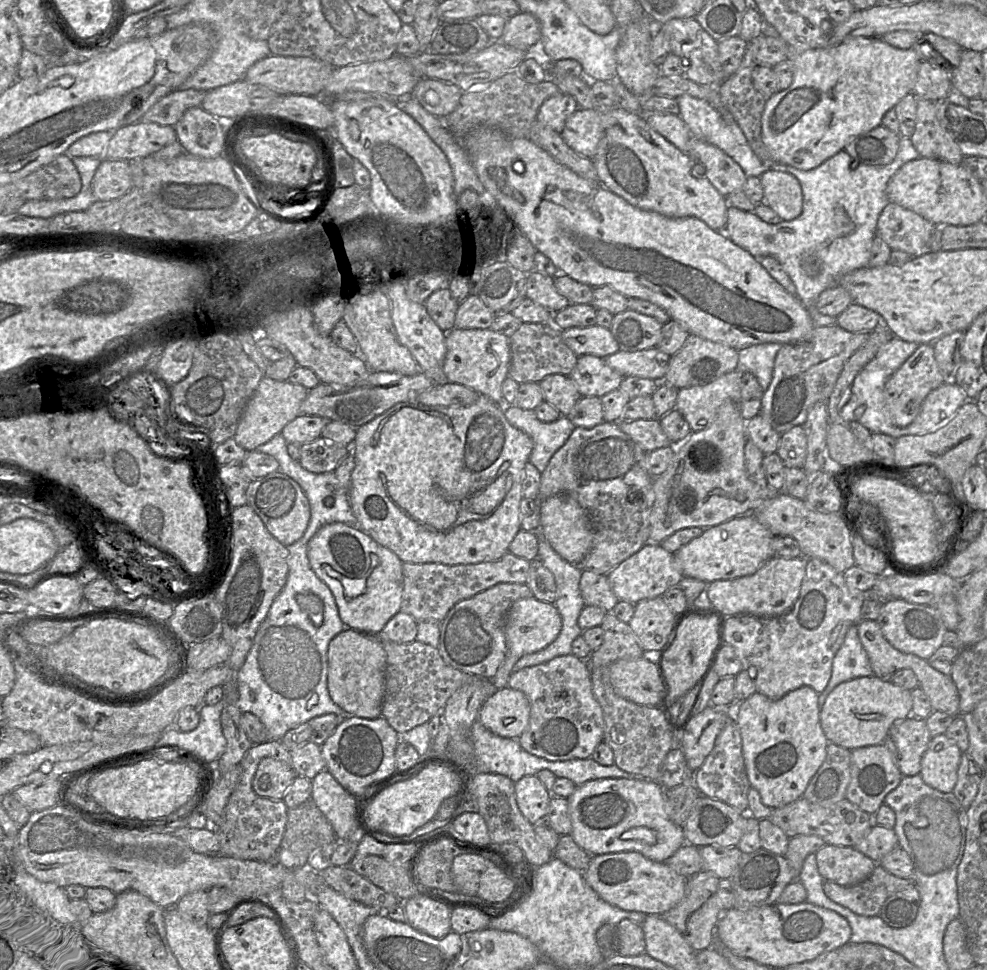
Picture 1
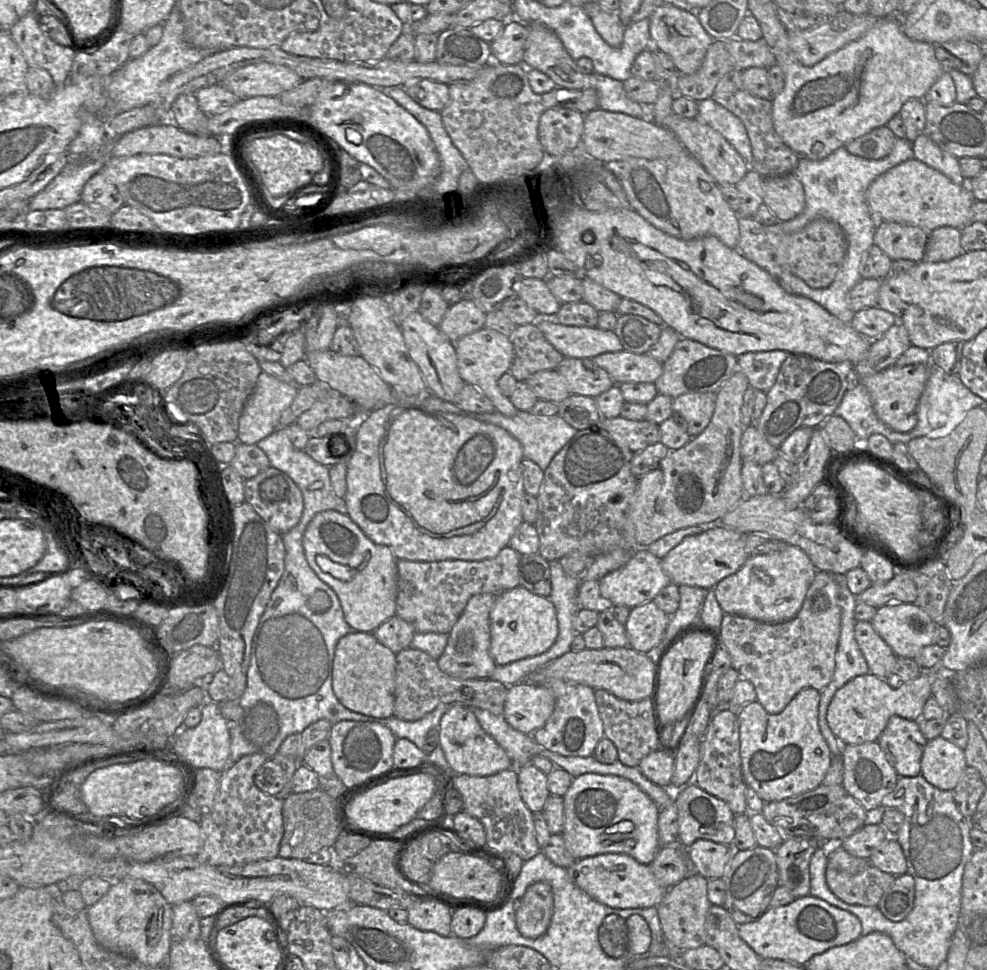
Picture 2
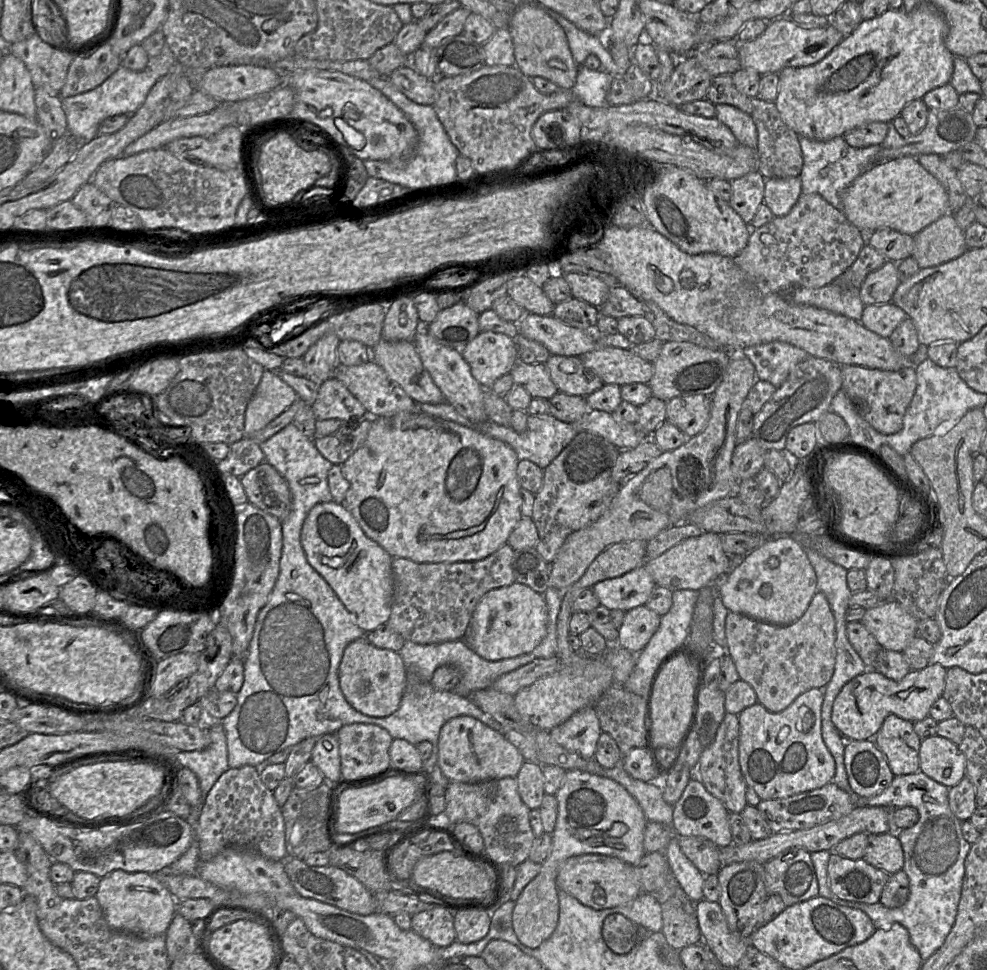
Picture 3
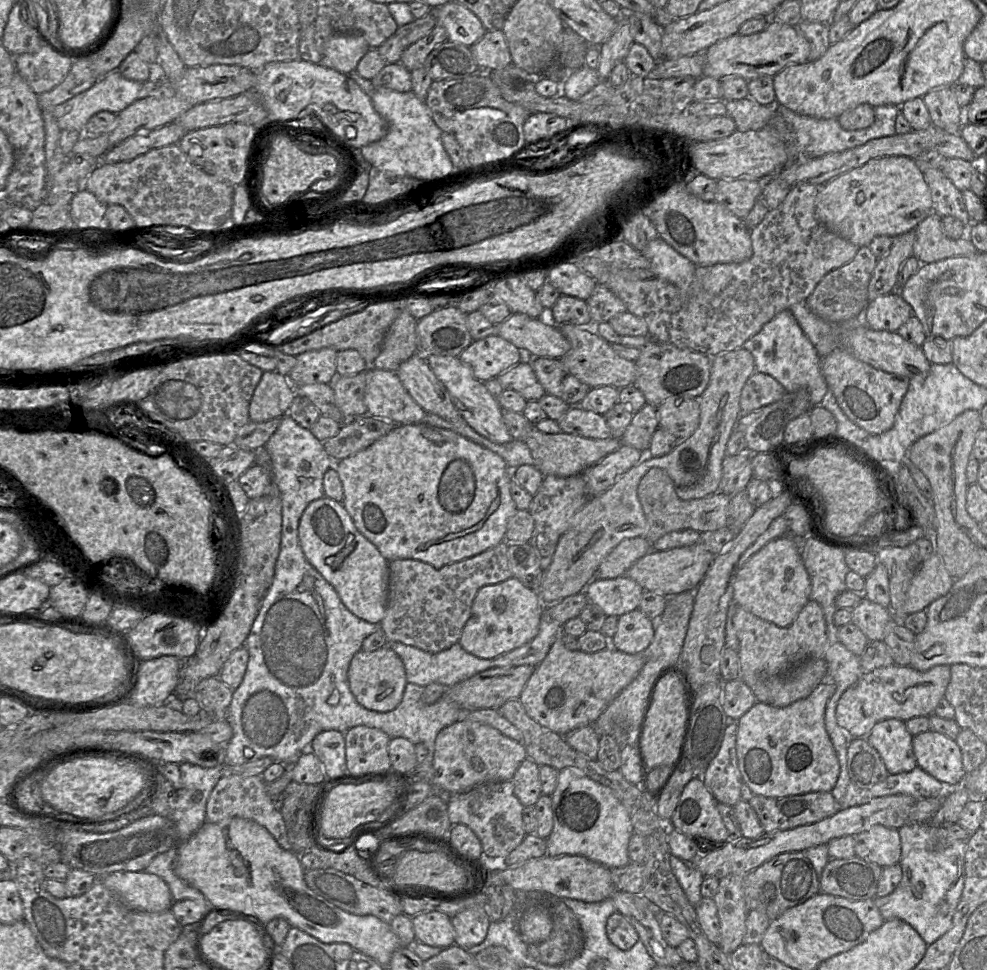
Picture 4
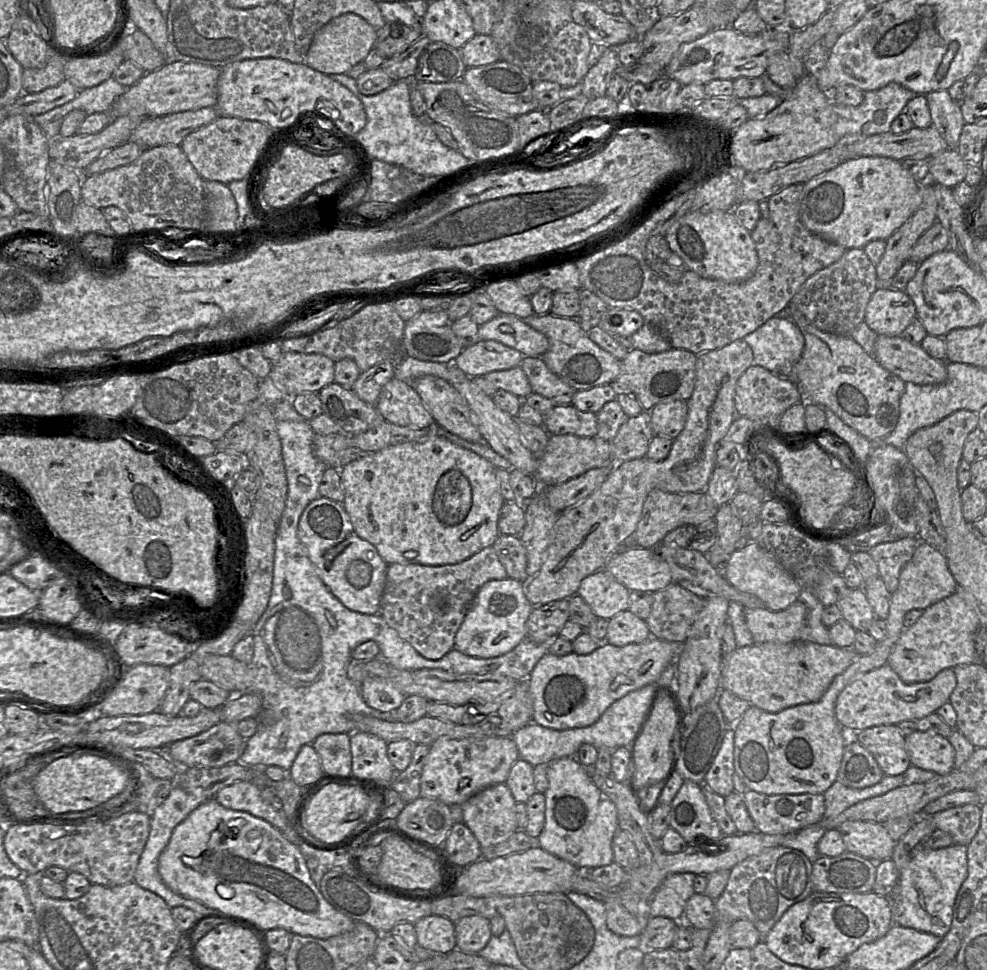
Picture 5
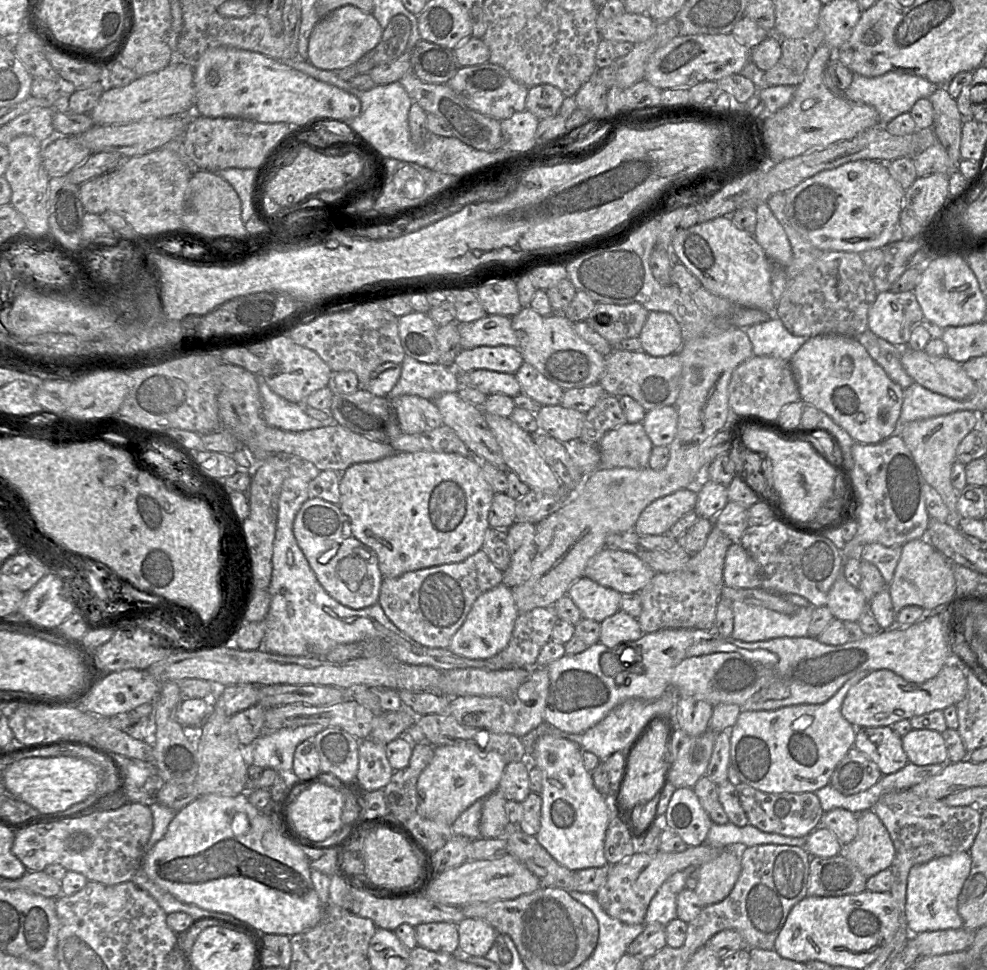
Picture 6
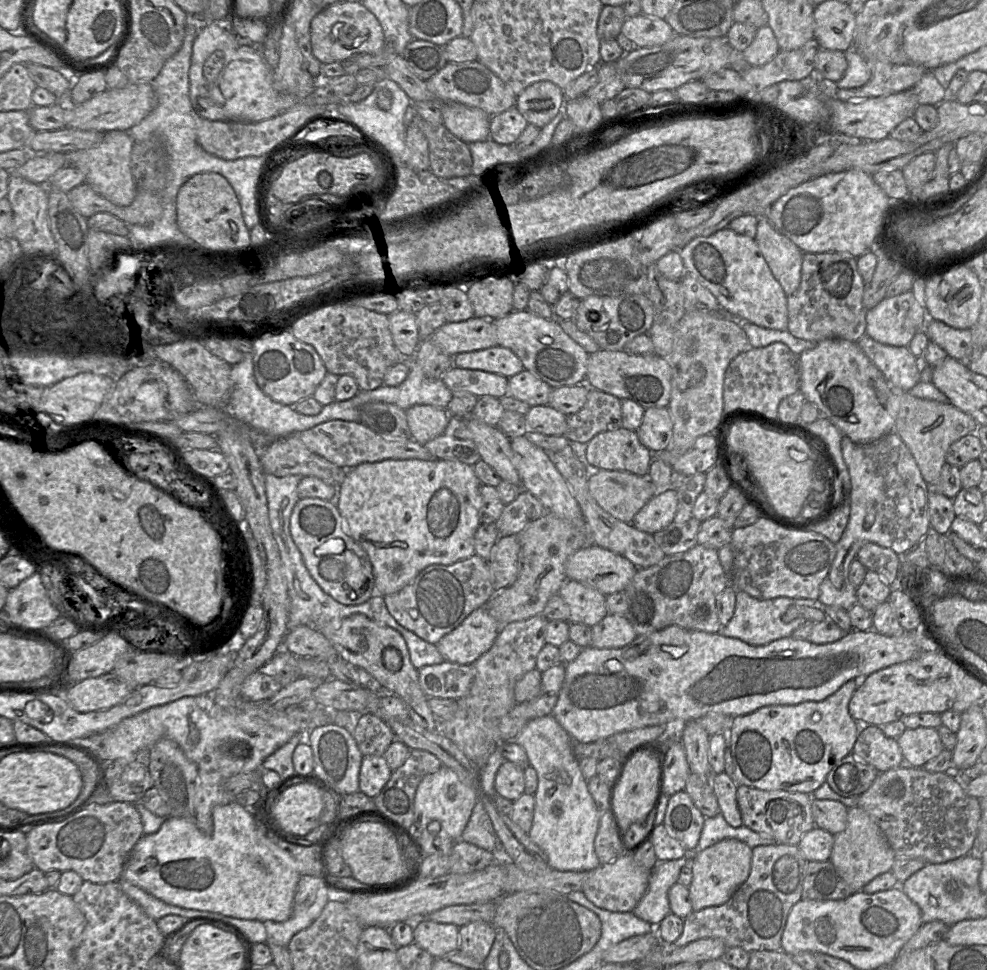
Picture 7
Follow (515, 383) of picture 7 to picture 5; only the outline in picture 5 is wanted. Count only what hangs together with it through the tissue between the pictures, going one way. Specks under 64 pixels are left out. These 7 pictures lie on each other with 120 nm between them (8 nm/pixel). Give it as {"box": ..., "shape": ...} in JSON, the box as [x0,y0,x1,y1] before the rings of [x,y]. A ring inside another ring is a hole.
{"box":[520,357,576,405],"shape":[[[524,357],[520,367],[525,372],[533,393],[550,399],[556,405],[570,404],[572,402],[576,390],[551,372],[541,357]]]}

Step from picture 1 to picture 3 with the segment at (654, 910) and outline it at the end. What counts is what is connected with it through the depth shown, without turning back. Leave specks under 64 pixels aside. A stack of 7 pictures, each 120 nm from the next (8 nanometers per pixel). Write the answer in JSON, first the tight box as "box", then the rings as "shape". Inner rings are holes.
{"box":[556,854,642,910],"shape":[[[582,854],[568,858],[559,869],[556,886],[594,910],[627,904],[642,893],[635,866],[616,857],[599,854]]]}

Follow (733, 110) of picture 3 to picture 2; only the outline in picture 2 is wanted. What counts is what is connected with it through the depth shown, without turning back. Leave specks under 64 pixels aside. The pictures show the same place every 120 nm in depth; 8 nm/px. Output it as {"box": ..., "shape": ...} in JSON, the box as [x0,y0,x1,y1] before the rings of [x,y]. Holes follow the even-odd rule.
{"box":[695,98,753,168],"shape":[[[712,98],[697,103],[698,114],[695,118],[722,134],[751,168],[753,158],[751,143],[743,122]]]}

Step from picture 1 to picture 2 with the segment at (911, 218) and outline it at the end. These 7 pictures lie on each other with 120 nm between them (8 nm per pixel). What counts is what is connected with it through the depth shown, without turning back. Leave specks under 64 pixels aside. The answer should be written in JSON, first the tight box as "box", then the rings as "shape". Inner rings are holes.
{"box":[873,221,928,262],"shape":[[[878,221],[873,244],[893,260],[907,259],[921,262],[928,233],[924,229],[895,222]]]}

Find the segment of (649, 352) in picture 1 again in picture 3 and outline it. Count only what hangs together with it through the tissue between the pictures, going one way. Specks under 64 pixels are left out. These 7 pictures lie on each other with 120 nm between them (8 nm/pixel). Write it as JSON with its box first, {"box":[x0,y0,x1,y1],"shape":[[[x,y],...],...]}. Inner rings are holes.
{"box":[578,345,654,384],"shape":[[[598,345],[594,350],[578,357],[604,384],[648,384],[654,373],[653,363],[643,360],[630,348]]]}

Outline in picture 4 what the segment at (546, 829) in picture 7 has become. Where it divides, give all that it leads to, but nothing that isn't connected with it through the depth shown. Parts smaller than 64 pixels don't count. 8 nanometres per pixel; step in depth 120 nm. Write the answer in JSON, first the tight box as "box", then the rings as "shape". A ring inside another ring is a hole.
{"box":[546,768,634,868],"shape":[[[572,768],[558,773],[552,798],[553,829],[546,839],[547,855],[580,855],[605,867],[621,868],[630,863],[628,843],[634,833],[626,808],[608,787]]]}

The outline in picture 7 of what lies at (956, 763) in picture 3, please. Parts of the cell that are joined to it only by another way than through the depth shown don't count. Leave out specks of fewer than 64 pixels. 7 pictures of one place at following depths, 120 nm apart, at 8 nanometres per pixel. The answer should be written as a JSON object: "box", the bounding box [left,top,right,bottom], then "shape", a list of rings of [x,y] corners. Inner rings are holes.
{"box":[897,727,944,767],"shape":[[[918,727],[906,730],[897,738],[904,764],[920,767],[938,756],[944,749],[936,728]]]}

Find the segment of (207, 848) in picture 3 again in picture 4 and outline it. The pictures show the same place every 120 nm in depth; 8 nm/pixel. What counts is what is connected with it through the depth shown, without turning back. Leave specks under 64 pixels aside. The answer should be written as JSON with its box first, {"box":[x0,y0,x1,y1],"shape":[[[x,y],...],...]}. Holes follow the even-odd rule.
{"box":[206,775,292,851],"shape":[[[232,775],[224,776],[218,781],[207,801],[206,822],[219,823],[234,817],[255,821],[268,830],[281,848],[292,851],[284,820],[266,793],[266,783],[262,776]]]}

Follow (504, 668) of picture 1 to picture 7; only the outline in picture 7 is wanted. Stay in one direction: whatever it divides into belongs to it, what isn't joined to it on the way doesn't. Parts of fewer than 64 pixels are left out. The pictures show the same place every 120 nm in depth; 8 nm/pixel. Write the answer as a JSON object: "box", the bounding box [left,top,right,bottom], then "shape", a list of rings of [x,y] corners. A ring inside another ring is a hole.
{"box":[436,606,501,664],"shape":[[[482,606],[444,635],[436,643],[436,647],[444,661],[472,664],[491,648],[501,628],[487,607]]]}

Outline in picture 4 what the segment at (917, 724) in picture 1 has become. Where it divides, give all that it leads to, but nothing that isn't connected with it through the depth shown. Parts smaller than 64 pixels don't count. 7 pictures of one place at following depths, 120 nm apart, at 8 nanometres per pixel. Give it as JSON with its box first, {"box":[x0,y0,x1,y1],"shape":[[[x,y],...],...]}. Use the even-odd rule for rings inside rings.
{"box":[866,718,918,775],"shape":[[[894,718],[878,722],[866,736],[890,775],[909,772],[918,766],[913,751],[913,737],[906,722]]]}

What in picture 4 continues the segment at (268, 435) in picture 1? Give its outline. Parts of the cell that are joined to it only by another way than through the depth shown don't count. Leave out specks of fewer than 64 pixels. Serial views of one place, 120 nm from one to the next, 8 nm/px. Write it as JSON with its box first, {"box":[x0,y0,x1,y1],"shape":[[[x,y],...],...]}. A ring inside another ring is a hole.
{"box":[249,371,296,422],"shape":[[[264,371],[249,405],[249,418],[253,422],[266,422],[288,413],[296,395],[296,388],[287,376],[278,371]]]}

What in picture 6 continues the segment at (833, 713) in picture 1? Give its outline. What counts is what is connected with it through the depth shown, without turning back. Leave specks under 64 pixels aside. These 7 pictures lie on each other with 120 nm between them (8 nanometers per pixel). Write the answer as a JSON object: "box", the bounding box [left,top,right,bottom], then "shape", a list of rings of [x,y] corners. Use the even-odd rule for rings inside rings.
{"box":[841,660,967,726],"shape":[[[954,660],[945,665],[935,677],[921,684],[908,682],[888,669],[875,670],[849,689],[841,705],[841,714],[852,725],[891,726],[903,719],[956,705],[965,697],[967,687],[966,671]]]}

